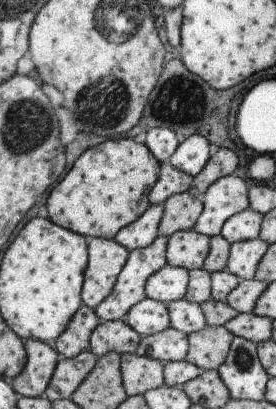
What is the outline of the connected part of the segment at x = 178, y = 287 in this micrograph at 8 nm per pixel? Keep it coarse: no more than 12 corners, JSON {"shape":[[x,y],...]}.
{"shape":[[165,264],[144,294],[167,304],[182,299],[188,270]]}

